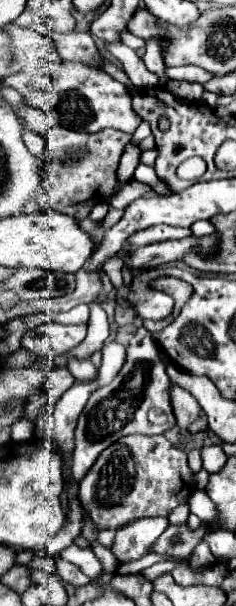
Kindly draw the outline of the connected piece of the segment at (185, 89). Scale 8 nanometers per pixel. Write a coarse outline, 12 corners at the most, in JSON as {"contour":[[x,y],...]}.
{"contour":[[179,81],[171,90],[180,98],[199,101],[204,88]]}

